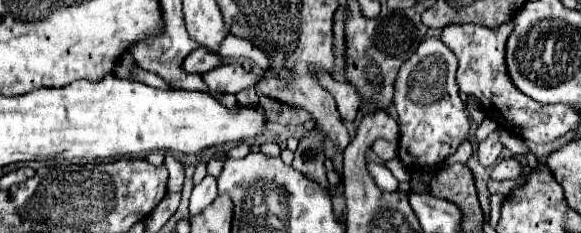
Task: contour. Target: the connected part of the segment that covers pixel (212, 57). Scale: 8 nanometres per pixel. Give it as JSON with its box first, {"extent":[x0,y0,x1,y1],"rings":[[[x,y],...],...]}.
{"extent":[182,47,222,73],"rings":[[[200,47],[200,49],[194,49],[194,53],[190,53],[186,57],[186,61],[182,63],[182,67],[186,69],[186,73],[206,73],[214,67],[222,65],[222,57],[206,47]]]}

